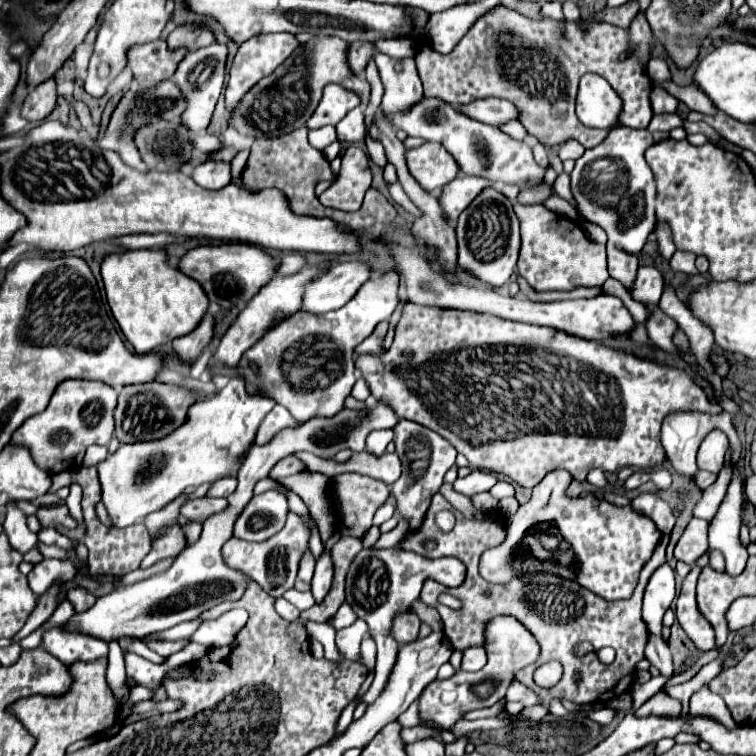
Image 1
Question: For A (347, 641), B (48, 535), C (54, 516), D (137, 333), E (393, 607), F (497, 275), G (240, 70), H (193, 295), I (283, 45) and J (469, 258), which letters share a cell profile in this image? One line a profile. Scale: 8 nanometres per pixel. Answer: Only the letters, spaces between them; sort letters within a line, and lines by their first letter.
A
B
C
D H
E
F J
G I

